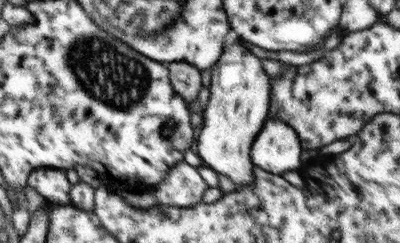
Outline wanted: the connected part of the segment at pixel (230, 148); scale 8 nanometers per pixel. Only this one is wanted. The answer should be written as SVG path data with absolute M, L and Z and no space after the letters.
M235 42L222 52L218 62L212 67L212 80L209 89L210 98L202 110L204 123L197 130L194 150L204 161L205 166L229 177L237 185L237 189L251 185L254 182L254 165L250 152L255 138L268 119L271 101L270 77L263 69L262 60L243 44Z

